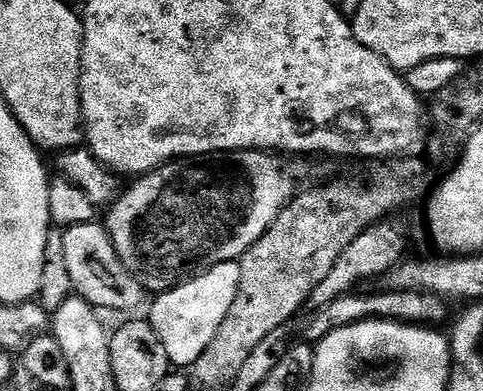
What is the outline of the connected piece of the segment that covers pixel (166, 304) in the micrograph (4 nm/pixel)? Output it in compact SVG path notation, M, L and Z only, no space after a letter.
M230 260L200 272L152 299L155 301L151 304L149 323L157 338L161 338L161 346L165 346L165 354L176 369L190 369L197 358L205 354L205 346L213 342L213 334L217 334L221 322L225 322L225 314L229 314L233 298L237 298L237 286L241 286L241 270L236 261Z

